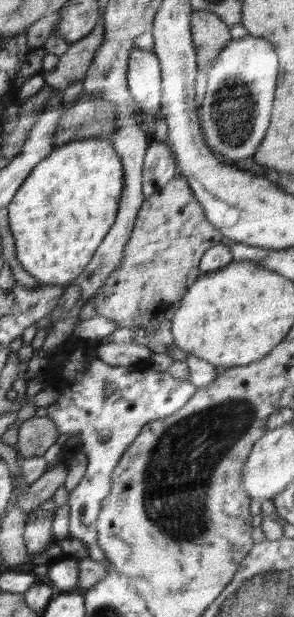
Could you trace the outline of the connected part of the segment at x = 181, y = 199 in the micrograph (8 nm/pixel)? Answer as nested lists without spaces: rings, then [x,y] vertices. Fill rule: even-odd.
[[[175,176],[162,190],[145,198],[136,216],[130,239],[124,247],[124,257],[120,259],[120,265],[94,293],[95,316],[104,316],[112,320],[116,328],[146,325],[152,318],[170,310],[172,304],[184,296],[188,287],[201,275],[199,264],[202,255],[223,240],[222,233],[206,220],[204,209],[194,197],[188,181],[182,176]]]

